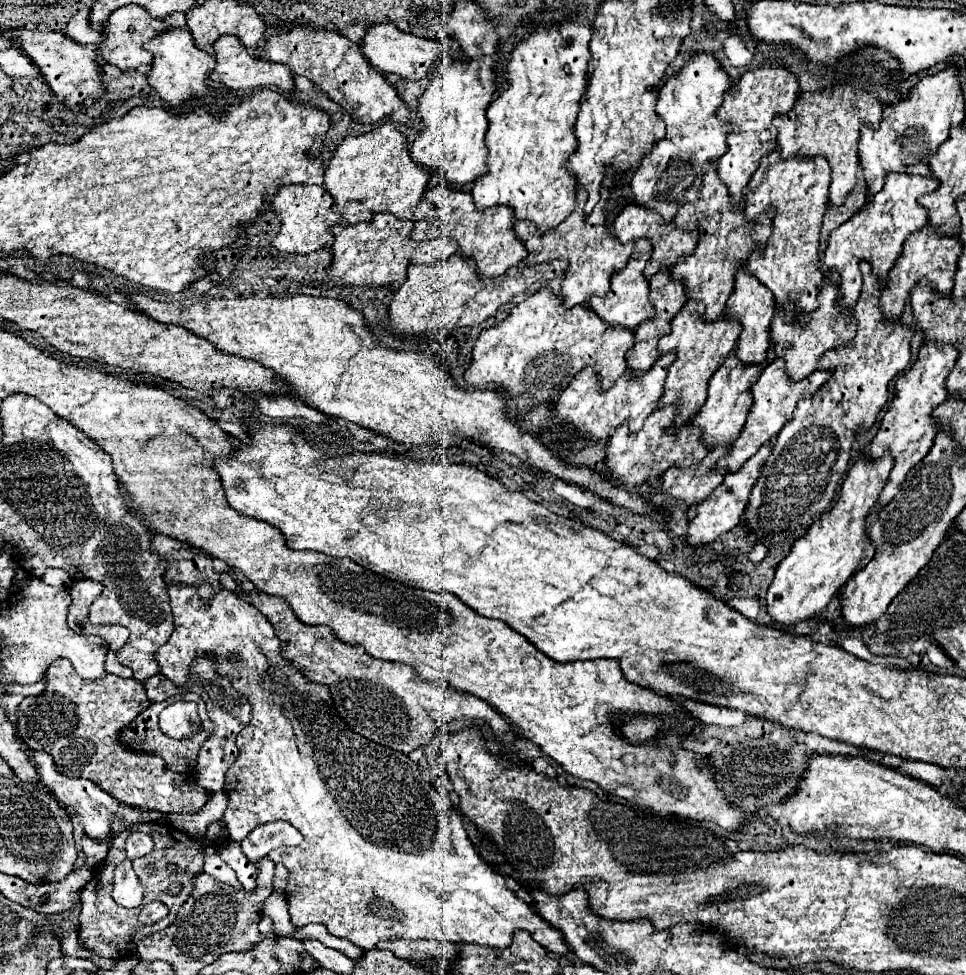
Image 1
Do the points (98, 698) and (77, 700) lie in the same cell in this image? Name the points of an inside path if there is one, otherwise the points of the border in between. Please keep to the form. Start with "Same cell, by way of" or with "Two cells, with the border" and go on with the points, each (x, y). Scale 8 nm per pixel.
Same cell, by way of (87, 698)

